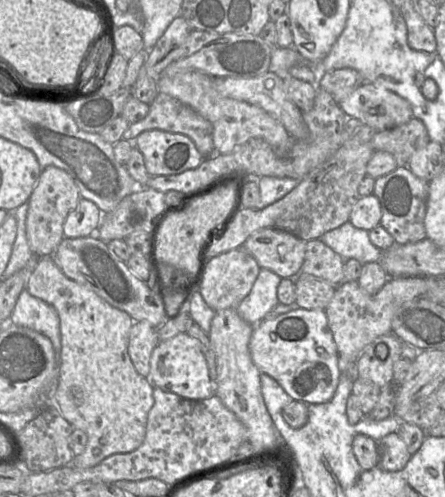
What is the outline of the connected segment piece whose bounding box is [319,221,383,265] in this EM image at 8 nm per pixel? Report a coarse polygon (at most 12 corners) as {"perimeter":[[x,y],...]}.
{"perimeter":[[350,221],[319,238],[344,260],[378,262],[383,251]]}

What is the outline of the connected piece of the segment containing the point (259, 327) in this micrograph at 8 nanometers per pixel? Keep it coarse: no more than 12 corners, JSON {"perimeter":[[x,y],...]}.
{"perimeter":[[325,310],[253,326],[261,373],[293,400],[333,398],[341,370]]}

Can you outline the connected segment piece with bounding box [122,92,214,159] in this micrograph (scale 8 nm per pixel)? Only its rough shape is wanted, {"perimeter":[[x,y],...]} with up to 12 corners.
{"perimeter":[[159,92],[147,116],[122,139],[159,129],[188,136],[205,158],[213,125],[189,105]]}

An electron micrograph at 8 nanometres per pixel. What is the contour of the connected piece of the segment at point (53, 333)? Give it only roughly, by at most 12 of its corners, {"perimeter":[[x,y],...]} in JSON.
{"perimeter":[[24,289],[10,316],[52,342],[60,366],[60,319],[49,303]]}

